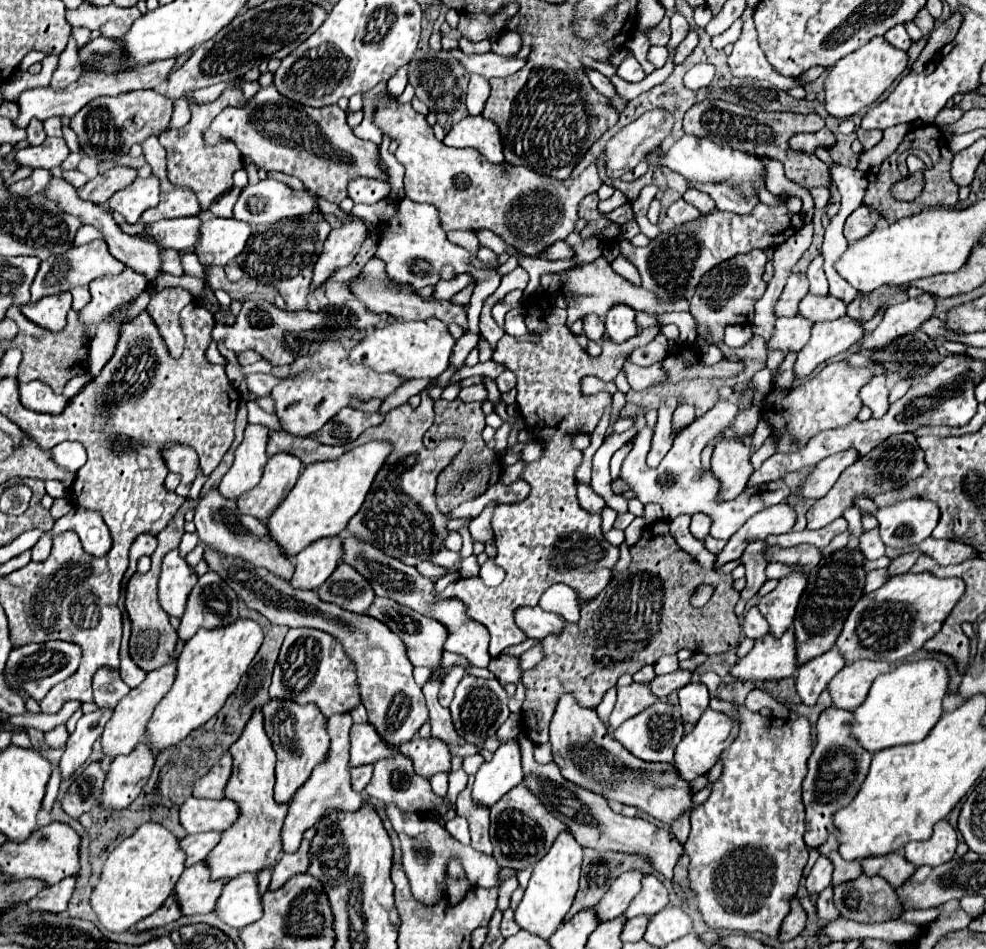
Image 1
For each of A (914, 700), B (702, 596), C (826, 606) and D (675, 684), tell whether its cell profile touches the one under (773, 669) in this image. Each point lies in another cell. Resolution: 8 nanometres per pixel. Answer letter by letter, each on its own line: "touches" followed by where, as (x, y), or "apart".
A: apart
B: apart
C: touches (794, 646)
D: apart

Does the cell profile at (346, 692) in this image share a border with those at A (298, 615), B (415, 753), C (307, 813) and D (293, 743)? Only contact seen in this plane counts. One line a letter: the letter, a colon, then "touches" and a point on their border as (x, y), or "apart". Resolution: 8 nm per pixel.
A: touches (344, 652)
B: apart
C: touches (338, 713)
D: touches (302, 703)

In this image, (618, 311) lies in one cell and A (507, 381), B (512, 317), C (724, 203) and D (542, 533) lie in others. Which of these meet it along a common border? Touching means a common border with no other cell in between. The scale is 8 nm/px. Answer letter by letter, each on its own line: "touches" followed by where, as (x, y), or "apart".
A: apart
B: apart
C: apart
D: touches (619, 342)

